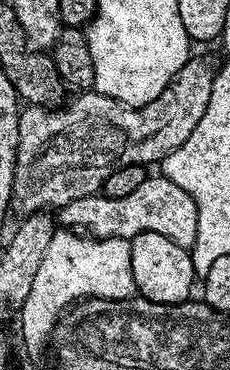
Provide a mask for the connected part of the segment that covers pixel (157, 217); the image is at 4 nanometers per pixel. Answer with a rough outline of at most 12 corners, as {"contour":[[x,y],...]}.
{"contour":[[160,173],[127,197],[104,193],[63,205],[62,228],[132,241],[163,233],[191,249],[191,193]]}

